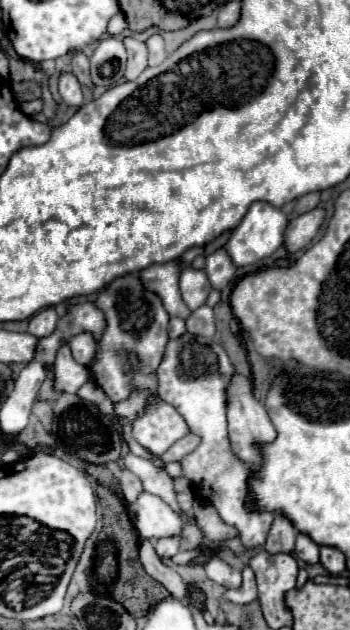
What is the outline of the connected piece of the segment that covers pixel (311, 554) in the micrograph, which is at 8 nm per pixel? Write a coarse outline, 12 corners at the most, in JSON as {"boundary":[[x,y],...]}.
{"boundary":[[298,534],[296,554],[300,560],[318,562],[320,546],[308,536]]}

